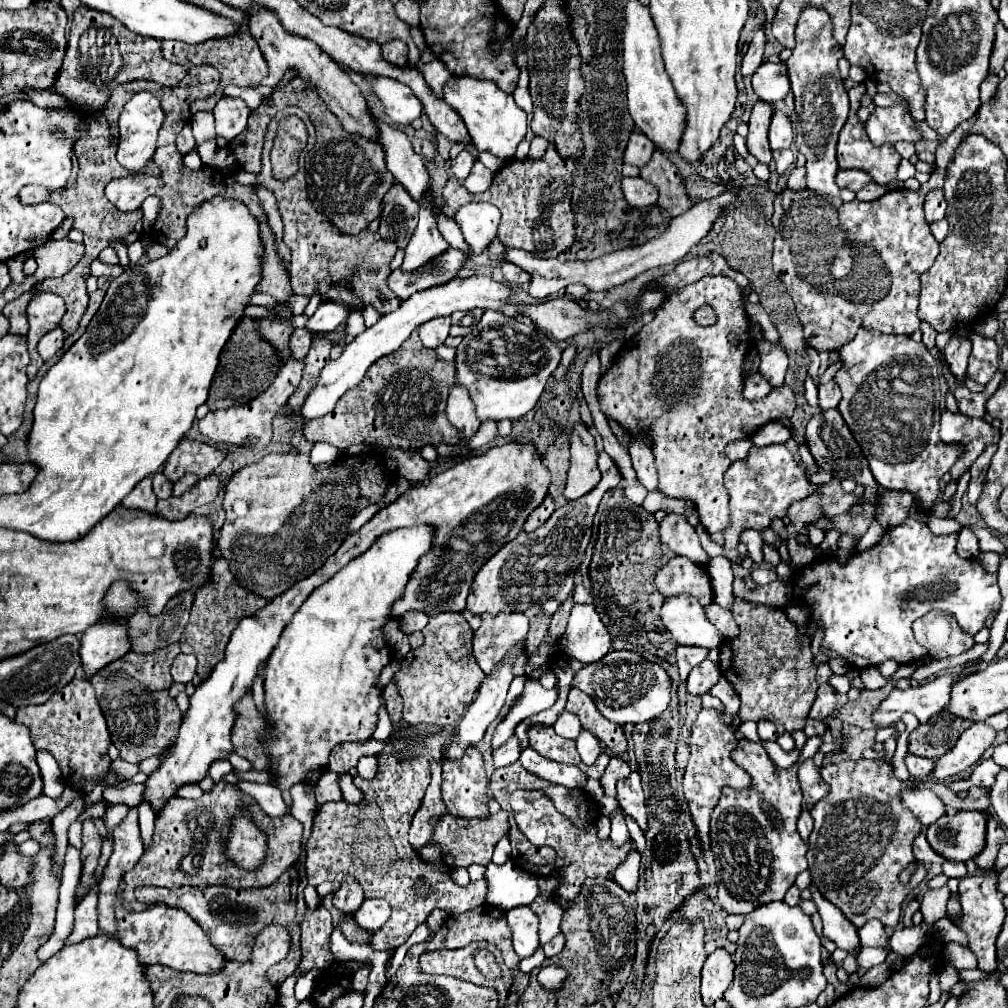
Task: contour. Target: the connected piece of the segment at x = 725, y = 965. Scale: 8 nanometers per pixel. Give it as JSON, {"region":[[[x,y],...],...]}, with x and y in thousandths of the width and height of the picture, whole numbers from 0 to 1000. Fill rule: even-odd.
{"region":[[[710,941],[702,947],[696,959],[696,993],[698,997],[708,997],[716,991],[718,983],[724,979],[728,969],[726,949],[718,941]]]}

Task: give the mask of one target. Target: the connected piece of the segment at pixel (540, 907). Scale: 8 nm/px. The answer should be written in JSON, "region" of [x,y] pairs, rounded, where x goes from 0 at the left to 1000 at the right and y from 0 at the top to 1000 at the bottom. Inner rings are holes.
{"region":[[[534,888],[534,892],[526,898],[526,902],[536,912],[536,936],[544,936],[552,926],[556,926],[556,912],[558,912],[558,900],[550,896],[544,890]]]}

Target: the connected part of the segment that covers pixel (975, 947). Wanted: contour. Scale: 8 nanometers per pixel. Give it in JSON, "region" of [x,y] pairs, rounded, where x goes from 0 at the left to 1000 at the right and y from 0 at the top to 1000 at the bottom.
{"region":[[[968,866],[962,870],[956,870],[952,874],[952,896],[954,896],[954,918],[952,922],[960,926],[962,932],[962,941],[970,951],[970,961],[974,963],[988,963],[990,955],[988,955],[988,926],[992,926],[992,920],[996,916],[996,886],[990,884],[990,868],[982,868],[982,866]]]}

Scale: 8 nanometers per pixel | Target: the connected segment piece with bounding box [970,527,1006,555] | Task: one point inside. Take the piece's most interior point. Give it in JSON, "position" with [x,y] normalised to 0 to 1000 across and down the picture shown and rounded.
{"position":[980,536]}

